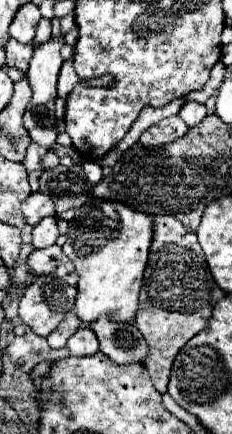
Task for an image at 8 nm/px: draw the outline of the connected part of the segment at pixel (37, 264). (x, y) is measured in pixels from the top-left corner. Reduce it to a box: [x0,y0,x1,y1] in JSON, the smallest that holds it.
[28,244,78,286]

